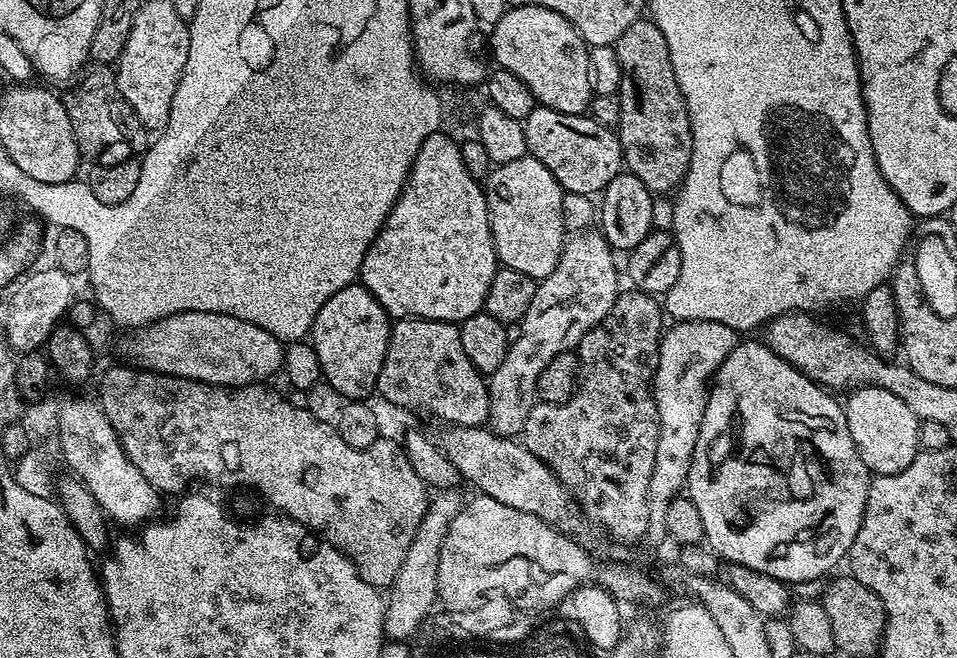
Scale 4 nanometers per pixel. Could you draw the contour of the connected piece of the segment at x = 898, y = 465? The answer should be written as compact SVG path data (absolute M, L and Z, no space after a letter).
M867 387L858 388L851 393L852 396L843 405L846 414L846 422L850 430L850 438L854 438L854 446L862 458L862 462L867 466L869 473L877 476L886 474L898 474L914 462L916 453L921 451L918 430L920 422L902 402L902 398L897 398L890 390Z

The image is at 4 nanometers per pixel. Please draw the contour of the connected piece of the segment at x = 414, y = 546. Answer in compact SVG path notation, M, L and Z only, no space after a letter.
M440 490L428 501L428 509L414 534L414 542L410 542L410 550L406 550L406 559L402 561L391 588L386 592L384 634L389 641L411 641L418 632L420 623L425 619L425 613L435 606L438 558L442 554L442 542L446 538L450 522L458 518L466 503L465 497L460 497L458 493L456 490Z

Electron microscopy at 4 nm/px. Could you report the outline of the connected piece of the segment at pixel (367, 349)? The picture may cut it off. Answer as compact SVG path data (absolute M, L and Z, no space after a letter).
M357 282L338 290L318 310L312 323L310 343L318 354L320 375L345 401L364 400L376 392L378 374L388 349L390 317L384 308Z

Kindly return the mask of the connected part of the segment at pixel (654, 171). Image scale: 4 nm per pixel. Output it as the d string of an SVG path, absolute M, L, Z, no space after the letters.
M641 18L630 22L630 26L622 30L622 38L616 40L614 47L618 54L618 62L624 71L623 95L618 100L620 109L618 135L620 151L624 153L624 164L627 171L634 173L647 186L649 192L675 193L684 183L684 175L690 166L692 127L684 95L678 86L674 66L670 62L670 50L666 46L666 38L662 38L662 30L658 30L658 26L651 18Z

